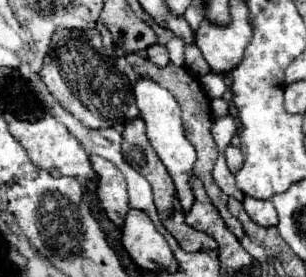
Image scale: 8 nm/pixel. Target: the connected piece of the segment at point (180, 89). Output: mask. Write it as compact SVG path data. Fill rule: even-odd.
M135 53L127 55L127 61L129 65L135 69L135 73L139 73L139 77L145 77L145 79L155 79L155 83L159 83L161 87L167 87L167 91L171 91L175 95L175 99L179 101L181 105L181 111L183 111L183 127L185 127L185 135L187 139L193 143L193 147L197 149L197 163L193 167L193 175L197 175L203 185L207 187L207 195L211 197L211 201L215 203L215 207L219 209L219 213L223 215L223 221L227 223L227 227L231 229L231 233L235 237L243 237L245 231L243 231L243 225L239 223L237 217L233 217L227 209L227 195L217 187L217 183L213 181L211 177L211 171L213 171L213 165L217 161L217 145L213 141L213 135L211 135L211 125L213 125L213 115L211 115L211 107L209 107L209 97L203 93L197 77L193 77L189 71L185 71L185 67L177 67L173 63L169 63L165 69L153 65L149 59L145 57L139 57Z

